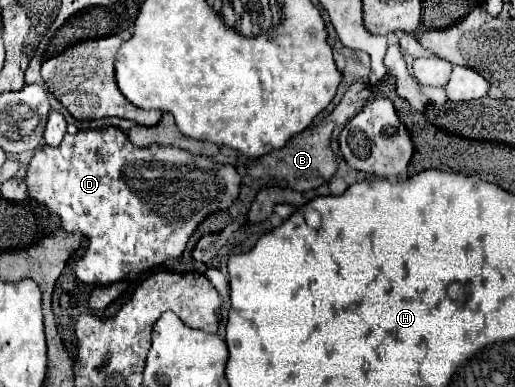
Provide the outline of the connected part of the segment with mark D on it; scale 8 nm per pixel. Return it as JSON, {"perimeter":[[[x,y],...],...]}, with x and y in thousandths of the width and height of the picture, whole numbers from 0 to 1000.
{"perimeter":[[[194,331],[194,336],[155,336],[144,351],[128,346],[120,372],[109,382],[78,382],[70,388],[66,408],[58,413],[54,429],[54,450],[50,450],[50,481],[54,481],[54,501],[62,512],[70,512],[78,527],[89,527],[101,548],[109,548],[120,568],[120,589],[128,599],[159,599],[171,615],[171,641],[163,651],[163,661],[151,672],[144,703],[148,718],[163,734],[221,734],[225,724],[245,724],[256,729],[264,724],[276,703],[283,703],[287,693],[299,693],[303,682],[315,682],[326,667],[342,667],[357,651],[361,625],[369,615],[369,605],[381,594],[381,584],[412,548],[423,543],[443,543],[443,532],[450,527],[450,517],[462,506],[462,486],[466,486],[466,450],[458,444],[454,429],[447,424],[423,424],[404,403],[377,403],[353,382],[338,382],[338,377],[287,377],[287,382],[268,382],[260,372],[252,372],[249,351],[233,336],[233,331]]]}

